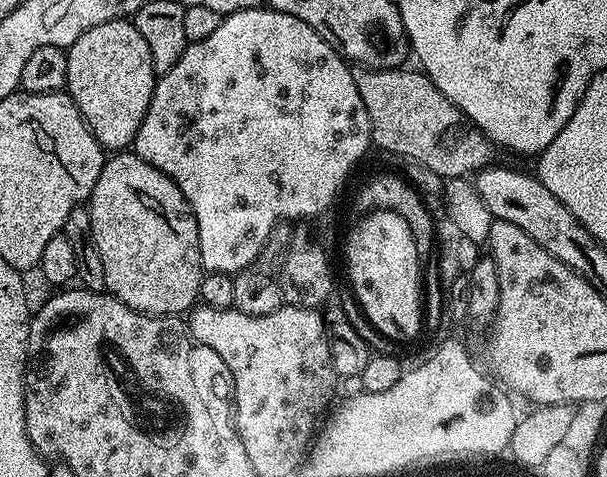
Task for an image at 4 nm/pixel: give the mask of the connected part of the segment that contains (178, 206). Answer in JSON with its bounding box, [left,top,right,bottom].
[89,153,205,317]

